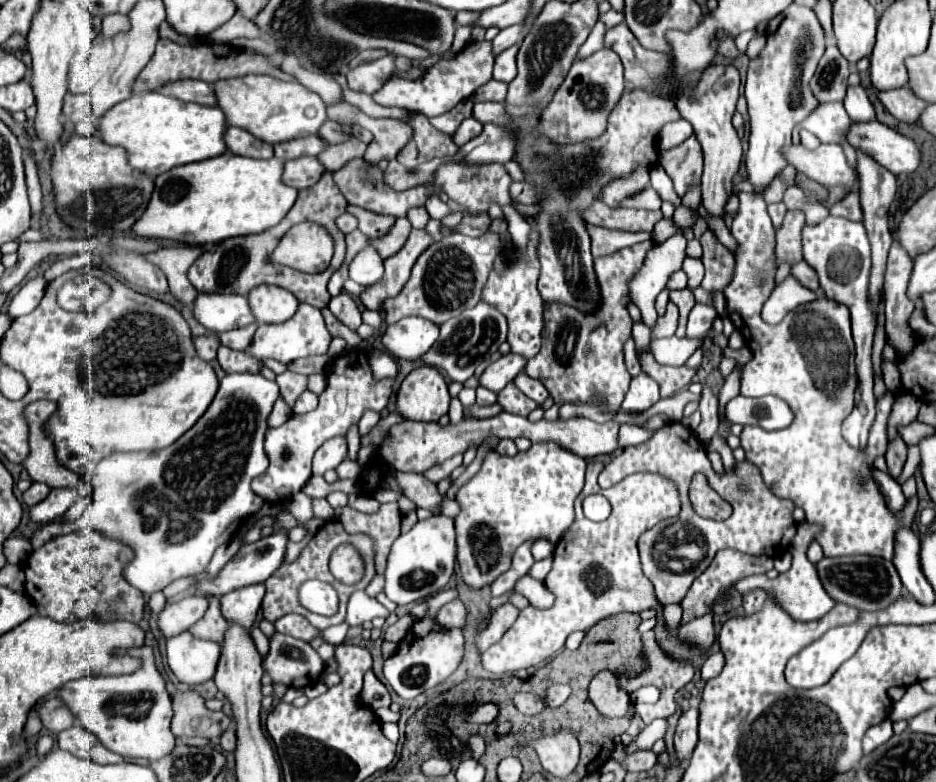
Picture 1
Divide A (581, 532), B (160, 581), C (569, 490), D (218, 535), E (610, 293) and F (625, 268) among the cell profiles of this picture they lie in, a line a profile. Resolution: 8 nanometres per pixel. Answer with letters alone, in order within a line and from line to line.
A
B D
C
E F

